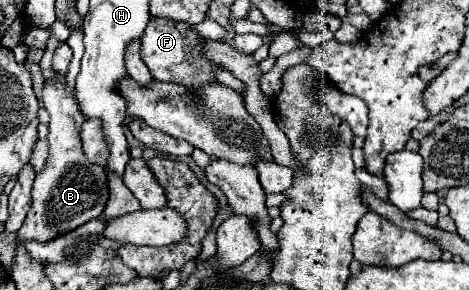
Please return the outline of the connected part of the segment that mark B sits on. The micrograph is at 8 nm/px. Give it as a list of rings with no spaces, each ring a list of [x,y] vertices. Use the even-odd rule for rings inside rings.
[[[66,42],[60,43],[52,60],[52,70],[56,72],[56,80],[44,82],[44,108],[50,112],[50,150],[44,170],[36,176],[32,188],[32,208],[26,214],[22,228],[16,232],[20,242],[36,240],[36,242],[50,242],[58,236],[64,236],[78,226],[100,218],[108,200],[108,180],[102,166],[88,164],[88,158],[82,152],[80,130],[86,120],[82,114],[74,92],[66,90],[66,72],[72,60],[72,50]]]

